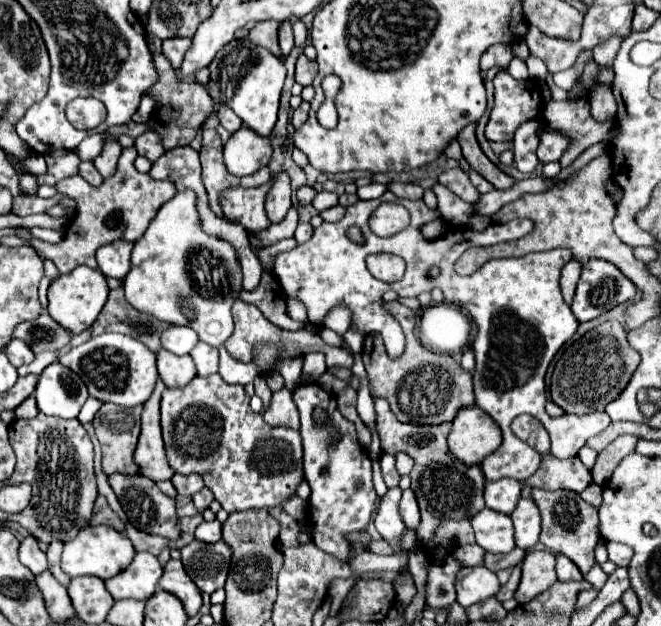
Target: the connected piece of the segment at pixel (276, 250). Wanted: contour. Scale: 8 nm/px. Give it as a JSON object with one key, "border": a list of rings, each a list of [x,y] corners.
{"border":[[[287,238],[287,240],[277,242],[275,246],[253,246],[253,252],[257,252],[257,258],[261,260],[263,268],[265,268],[267,272],[275,274],[275,272],[273,272],[273,260],[275,260],[281,252],[285,252],[285,250],[289,250],[289,248],[293,248],[293,246],[297,246],[297,242],[295,242],[293,238]]]}

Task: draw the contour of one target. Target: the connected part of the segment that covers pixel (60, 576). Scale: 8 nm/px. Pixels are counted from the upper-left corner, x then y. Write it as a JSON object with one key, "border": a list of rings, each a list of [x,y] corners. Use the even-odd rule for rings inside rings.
{"border":[[[51,542],[47,548],[47,558],[49,558],[49,572],[63,584],[67,586],[71,582],[71,578],[61,570],[59,562],[61,562],[61,550],[63,550],[63,542]]]}

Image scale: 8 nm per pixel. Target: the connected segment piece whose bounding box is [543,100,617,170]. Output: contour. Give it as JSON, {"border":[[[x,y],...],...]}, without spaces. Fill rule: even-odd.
{"border":[[[549,100],[543,112],[549,126],[565,132],[571,138],[569,150],[559,160],[561,170],[567,168],[591,144],[611,142],[611,138],[617,134],[611,122],[601,124],[591,118],[587,100],[569,100],[569,102]]]}

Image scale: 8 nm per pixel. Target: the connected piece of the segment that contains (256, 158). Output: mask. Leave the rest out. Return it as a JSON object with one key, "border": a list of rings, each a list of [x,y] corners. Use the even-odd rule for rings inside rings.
{"border":[[[239,128],[225,144],[225,166],[237,176],[247,176],[269,164],[273,154],[271,140],[257,136],[251,128]]]}

